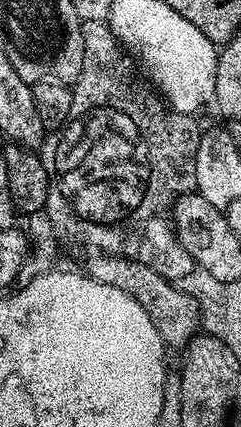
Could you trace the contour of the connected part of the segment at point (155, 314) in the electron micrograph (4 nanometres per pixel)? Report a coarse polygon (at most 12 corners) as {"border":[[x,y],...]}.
{"border":[[98,252],[85,273],[132,294],[163,345],[199,335],[197,295],[144,263]]}

